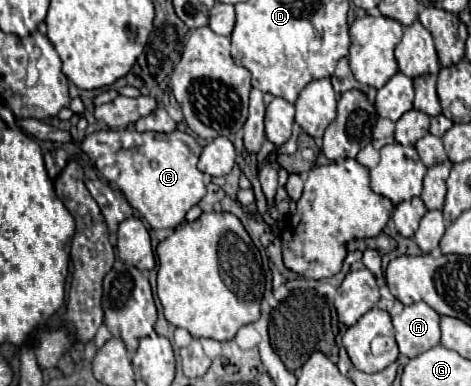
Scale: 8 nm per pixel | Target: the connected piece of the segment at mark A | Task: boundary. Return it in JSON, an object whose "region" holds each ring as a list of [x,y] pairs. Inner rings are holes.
{"region":[[[426,302],[410,304],[392,318],[400,354],[416,358],[440,344],[440,314]]]}

